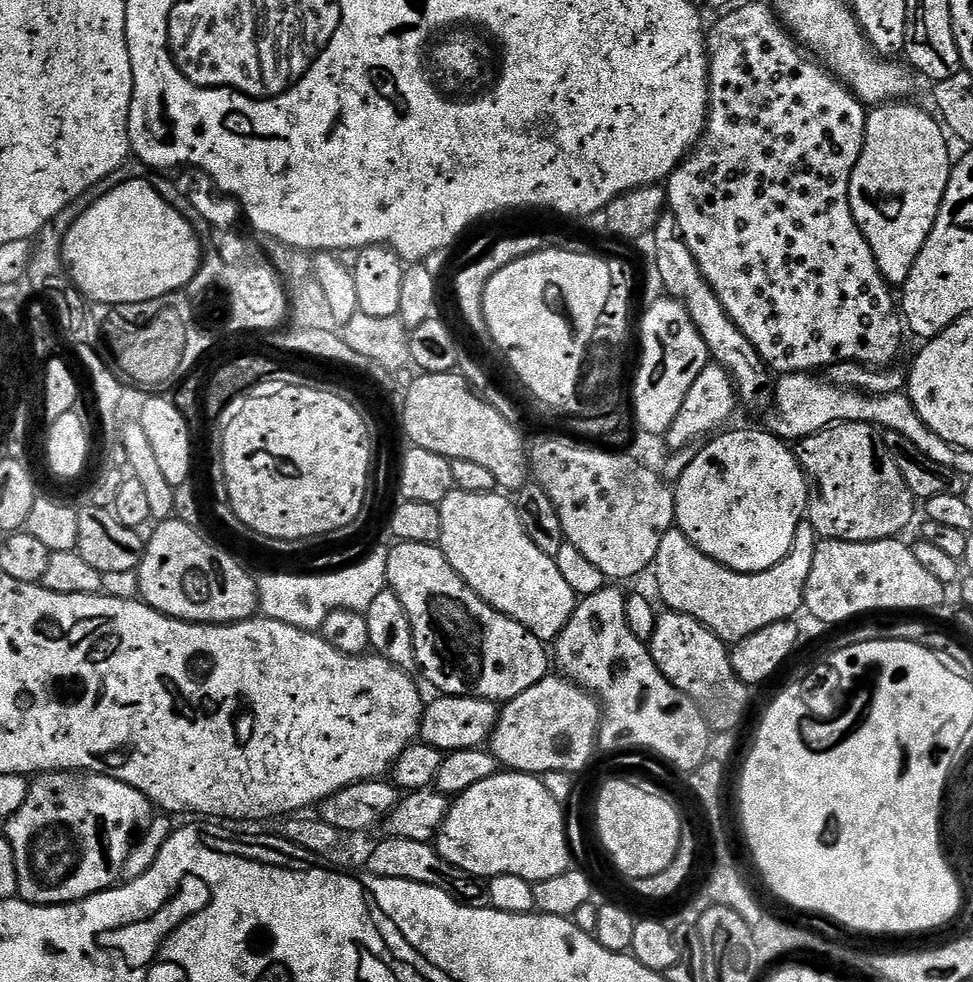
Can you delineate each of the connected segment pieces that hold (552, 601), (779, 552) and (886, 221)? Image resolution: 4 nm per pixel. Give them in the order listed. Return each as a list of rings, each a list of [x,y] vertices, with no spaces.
[[[453,490],[446,494],[446,498],[438,507],[442,518],[442,534],[438,547],[444,552],[450,566],[454,566],[456,573],[494,610],[514,618],[514,622],[526,626],[526,630],[533,632],[540,640],[555,641],[566,622],[570,622],[578,597],[570,582],[566,582],[566,578],[562,578],[561,572],[558,571],[556,558],[538,550],[538,546],[530,542],[530,534],[526,534],[518,518],[515,503],[499,491],[470,494]]]
[[[725,431],[723,434],[709,439],[703,445],[705,448],[701,447],[697,451],[694,462],[690,462],[690,466],[686,466],[686,474],[682,474],[682,478],[675,481],[676,519],[674,524],[675,527],[682,530],[682,534],[686,534],[686,538],[690,538],[690,542],[694,542],[694,546],[698,546],[698,550],[702,550],[702,554],[706,554],[710,559],[722,566],[733,568],[735,572],[761,572],[762,570],[770,570],[770,566],[782,562],[782,558],[788,556],[788,551],[792,549],[792,543],[794,542],[794,534],[798,530],[798,526],[805,519],[808,510],[808,479],[805,478],[804,471],[800,469],[800,462],[796,459],[795,451],[771,431],[727,432]]]
[[[889,102],[867,113],[862,154],[848,183],[850,210],[876,259],[878,270],[892,286],[903,286],[934,222],[952,173],[953,157],[948,157],[948,140],[941,121],[931,111],[923,112],[908,102]]]

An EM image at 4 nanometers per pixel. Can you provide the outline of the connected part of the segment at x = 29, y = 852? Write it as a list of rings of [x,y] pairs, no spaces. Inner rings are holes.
[[[77,770],[74,772],[42,772],[39,773],[29,783],[26,802],[14,813],[7,817],[5,828],[2,828],[3,835],[7,836],[10,846],[14,850],[14,862],[18,870],[18,896],[25,900],[27,904],[73,904],[75,900],[85,900],[88,896],[93,896],[99,892],[105,892],[107,888],[113,887],[121,879],[120,871],[124,868],[124,863],[128,860],[128,855],[132,852],[132,835],[139,828],[144,828],[148,824],[148,819],[154,813],[152,801],[146,798],[146,794],[139,792],[134,786],[122,782],[118,778],[102,776],[98,772],[85,772]]]

